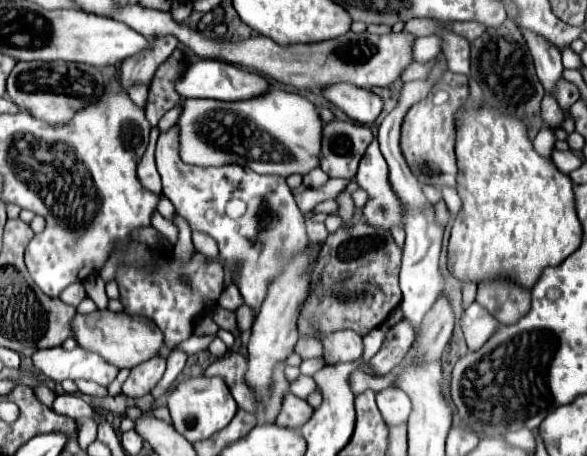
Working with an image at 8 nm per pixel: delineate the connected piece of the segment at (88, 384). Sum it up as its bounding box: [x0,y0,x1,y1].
[76,381,108,397]

